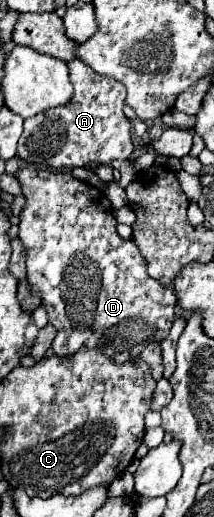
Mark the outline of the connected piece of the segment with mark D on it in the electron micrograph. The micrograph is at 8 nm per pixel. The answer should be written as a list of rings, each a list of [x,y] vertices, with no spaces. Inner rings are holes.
[[[24,167],[18,169],[16,179],[26,197],[18,237],[28,257],[28,283],[32,295],[40,295],[48,321],[56,329],[54,353],[70,357],[80,349],[100,349],[116,365],[122,365],[134,361],[148,343],[162,341],[174,323],[176,293],[146,273],[146,259],[132,241],[120,239],[108,197],[100,189],[74,179],[68,171]]]

